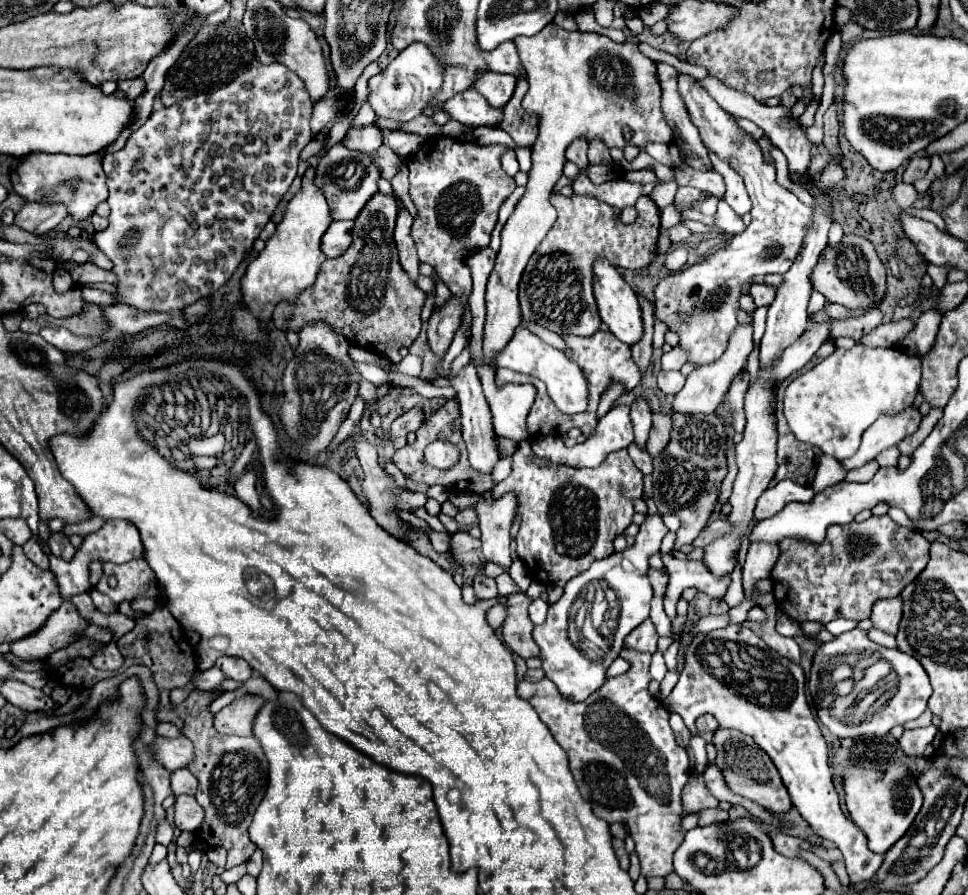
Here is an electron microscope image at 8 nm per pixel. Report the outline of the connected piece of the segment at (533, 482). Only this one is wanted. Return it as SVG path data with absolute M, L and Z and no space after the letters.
M521 443L513 455L511 475L499 487L493 489L493 497L501 497L501 493L507 493L507 489L517 489L519 495L517 513L521 513L523 521L515 537L515 543L517 543L517 555L525 563L527 573L531 575L531 579L539 579L543 583L553 581L553 585L565 587L565 583L571 577L589 569L593 561L613 553L613 539L633 523L635 515L633 503L641 499L643 473L633 465L631 457L627 455L627 449L609 453L599 467L575 469L539 459L531 451L529 443Z

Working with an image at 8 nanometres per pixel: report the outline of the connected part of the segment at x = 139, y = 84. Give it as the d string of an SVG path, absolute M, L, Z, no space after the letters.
M139 77L139 79L133 79L133 81L119 81L119 83L117 83L117 89L123 91L127 99L139 97L139 95L143 93L143 87L145 87L145 83L143 83L141 77Z

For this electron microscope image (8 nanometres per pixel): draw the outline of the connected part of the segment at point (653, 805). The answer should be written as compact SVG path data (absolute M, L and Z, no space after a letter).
M623 649L623 659L631 663L631 669L617 677L607 677L605 683L591 693L585 701L569 701L563 697L553 681L543 679L539 683L521 681L517 685L519 697L527 699L537 711L539 719L553 733L555 741L563 747L569 757L569 769L575 777L575 783L583 795L583 799L591 805L593 813L607 823L623 823L629 827L629 835L637 845L637 855L641 861L643 877L665 877L673 871L671 859L675 849L683 841L683 833L679 833L681 825L681 789L689 777L689 759L683 747L675 743L673 729L669 727L669 711L657 701L647 685L651 681L649 661L651 653L637 653L633 649Z

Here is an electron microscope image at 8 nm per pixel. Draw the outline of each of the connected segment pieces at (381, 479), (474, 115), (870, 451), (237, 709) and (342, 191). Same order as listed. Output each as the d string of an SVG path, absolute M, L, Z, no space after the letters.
M359 425L353 429L351 437L357 441L357 443L355 443L355 453L357 453L359 461L361 461L363 471L365 471L363 493L365 493L365 497L369 499L371 517L373 517L387 533L391 533L393 537L397 537L397 539L409 543L409 541L407 541L407 527L409 527L409 523L399 517L399 511L409 511L409 513L413 513L415 509L423 507L423 505L425 505L425 495L401 487L401 485L395 481L395 477L389 475L389 473L377 463L377 449L375 449L375 445L371 445L371 443L367 443L367 441L361 439L361 429L359 429Z
M467 89L463 93L453 95L441 105L441 109L449 113L451 119L457 119L459 123L465 123L465 125L493 127L493 125L499 125L501 121L501 109L491 107L485 101L485 97L481 97L475 89Z
M909 407L905 413L899 413L897 417L879 417L865 433L859 451L841 461L841 465L851 471L857 467L863 467L865 463L873 461L877 455L881 455L885 449L895 447L899 441L909 437L921 423L921 415L917 409Z
M245 697L233 701L215 715L215 729L225 735L253 735L253 721L263 703L263 697Z
M333 145L327 155L321 157L317 169L317 185L321 185L329 207L331 207L331 217L335 221L339 219L355 219L361 209L367 205L367 201L373 197L373 193L379 191L377 183L381 179L381 173L373 161L371 155L363 155L359 151L347 149L345 145Z

